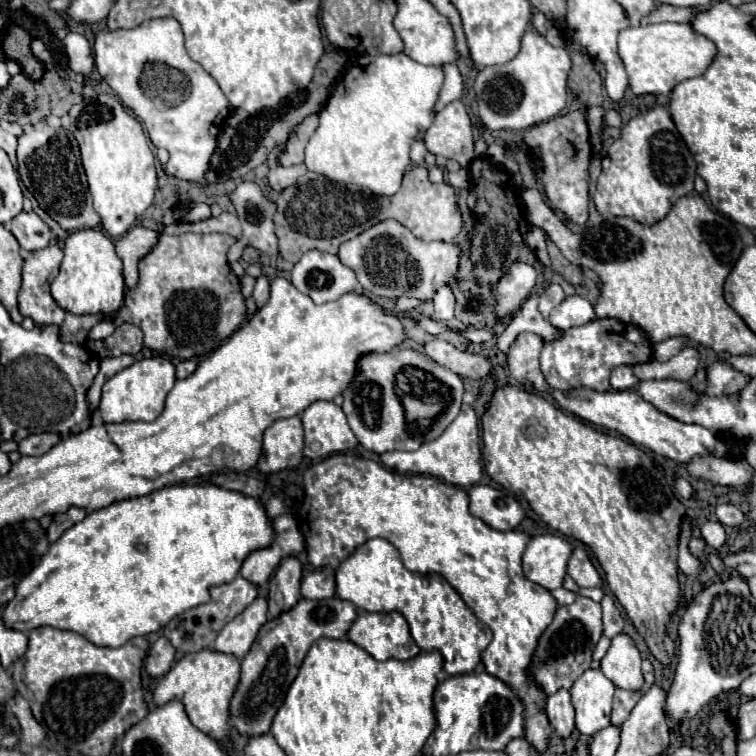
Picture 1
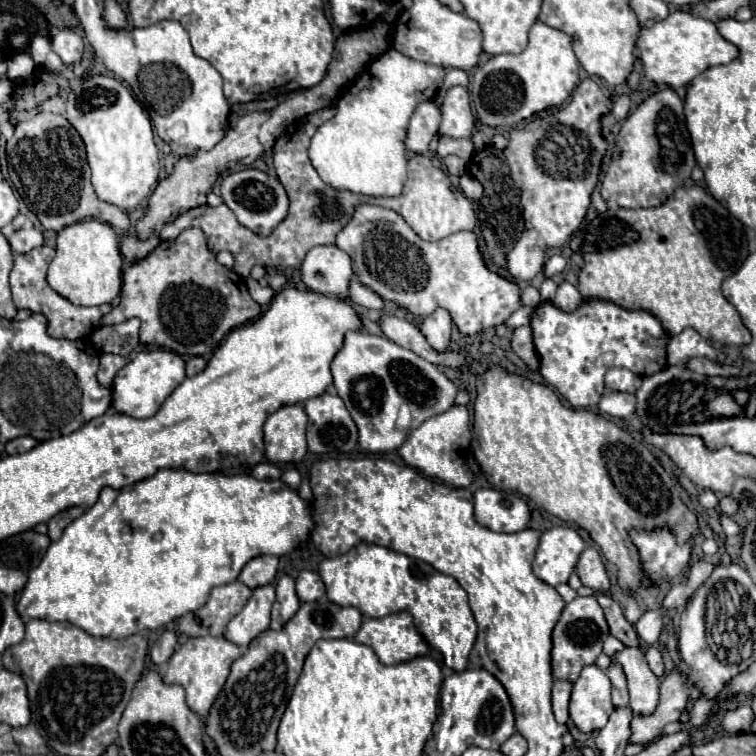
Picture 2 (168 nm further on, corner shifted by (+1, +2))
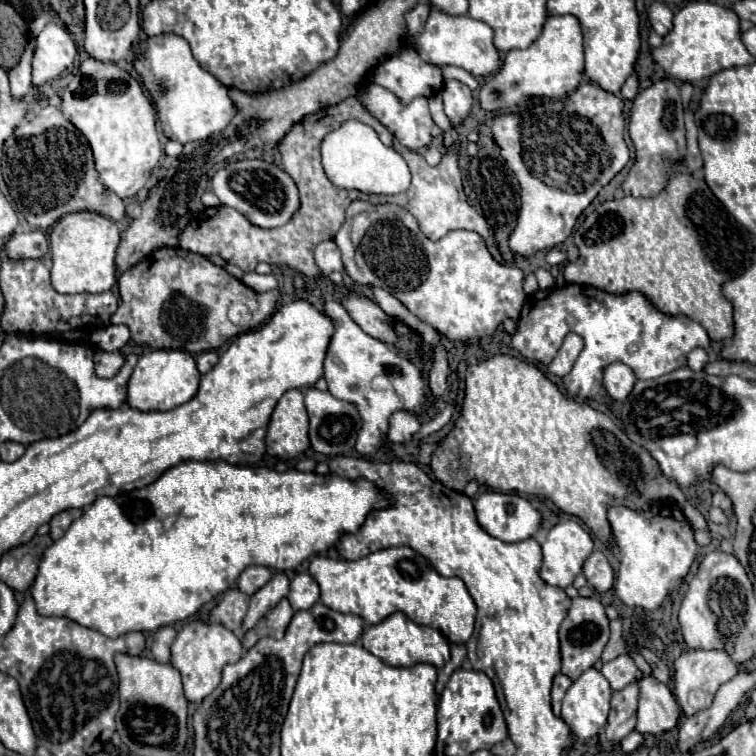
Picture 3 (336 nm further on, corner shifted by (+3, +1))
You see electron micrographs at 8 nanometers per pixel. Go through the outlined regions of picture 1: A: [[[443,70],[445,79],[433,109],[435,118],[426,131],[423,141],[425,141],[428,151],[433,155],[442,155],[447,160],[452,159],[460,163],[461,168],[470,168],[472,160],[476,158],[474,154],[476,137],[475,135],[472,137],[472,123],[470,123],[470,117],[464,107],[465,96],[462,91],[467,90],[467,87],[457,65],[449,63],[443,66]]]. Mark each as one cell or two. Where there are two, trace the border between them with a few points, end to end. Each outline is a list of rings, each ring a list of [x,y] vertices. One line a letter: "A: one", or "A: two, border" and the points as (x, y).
A: two, border (463, 99), (457, 98), (448, 102), (435, 114)

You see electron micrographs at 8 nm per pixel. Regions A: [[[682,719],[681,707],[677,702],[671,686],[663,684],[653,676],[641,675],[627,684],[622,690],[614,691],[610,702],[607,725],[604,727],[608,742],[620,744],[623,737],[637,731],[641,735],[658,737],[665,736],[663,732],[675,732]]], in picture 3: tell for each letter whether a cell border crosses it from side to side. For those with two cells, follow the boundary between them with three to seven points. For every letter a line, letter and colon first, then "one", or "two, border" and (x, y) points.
A: two, border (639, 678), (637, 704), (635, 730)

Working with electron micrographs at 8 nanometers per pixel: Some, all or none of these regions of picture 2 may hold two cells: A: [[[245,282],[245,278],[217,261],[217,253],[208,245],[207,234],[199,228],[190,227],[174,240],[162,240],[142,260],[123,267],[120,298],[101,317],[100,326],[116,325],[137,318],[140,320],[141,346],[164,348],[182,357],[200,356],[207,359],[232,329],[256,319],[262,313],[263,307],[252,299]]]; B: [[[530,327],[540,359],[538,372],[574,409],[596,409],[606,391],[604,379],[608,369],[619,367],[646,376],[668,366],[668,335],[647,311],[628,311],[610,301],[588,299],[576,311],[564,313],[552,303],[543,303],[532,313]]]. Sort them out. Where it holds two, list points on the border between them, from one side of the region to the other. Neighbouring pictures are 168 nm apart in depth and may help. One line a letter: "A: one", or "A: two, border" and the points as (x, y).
A: one
B: one

